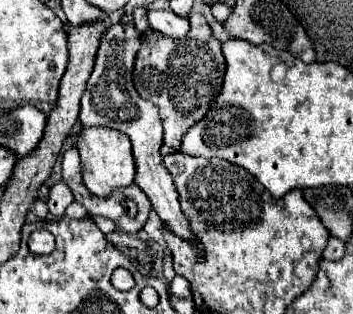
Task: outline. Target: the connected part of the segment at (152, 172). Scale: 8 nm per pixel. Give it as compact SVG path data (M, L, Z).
M115 23L103 33L101 45L97 49L95 67L87 81L83 99L81 99L79 119L81 119L83 127L95 127L95 125L97 127L99 125L115 127L117 131L123 131L131 139L133 155L135 155L135 181L133 183L149 197L161 223L173 235L177 235L185 241L191 241L193 245L197 245L197 249L201 249L197 237L193 235L193 231L189 227L189 219L183 215L183 211L179 207L179 195L177 195L175 183L173 183L169 171L165 169L163 157L159 153L159 149L163 145L163 127L161 127L157 107L151 101L141 99L133 87L131 73L133 73L133 63L135 63L139 45L141 45L141 33L131 25Z

